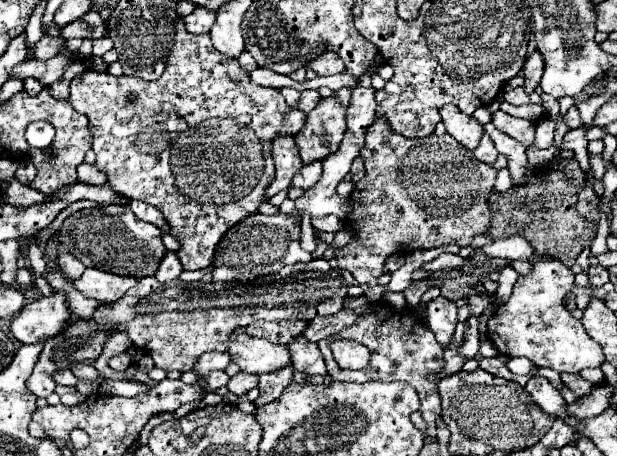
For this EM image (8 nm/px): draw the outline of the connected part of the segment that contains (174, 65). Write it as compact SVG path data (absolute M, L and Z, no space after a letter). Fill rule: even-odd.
M182 20L176 24L176 42L174 42L174 48L172 48L172 52L168 56L166 70L158 80L144 82L144 80L136 76L124 76L124 74L122 76L112 76L108 72L102 74L102 72L88 70L88 72L84 72L84 76L76 76L76 80L72 80L68 102L74 106L76 112L88 116L88 120L90 120L88 128L90 128L90 134L92 134L92 150L96 152L96 166L108 176L108 184L112 186L112 190L116 190L116 194L122 194L122 196L126 196L130 200L134 198L134 200L148 202L148 204L156 206L164 214L164 218L166 218L166 222L170 226L170 234L180 242L180 250L176 252L176 256L182 262L184 270L187 271L195 271L211 265L214 248L216 248L218 240L224 236L224 232L230 226L234 226L236 222L244 220L246 216L256 214L260 204L268 200L264 196L264 192L266 192L268 184L274 180L274 162L272 162L272 154L270 154L272 138L276 138L276 134L298 134L298 130L304 126L304 120L306 120L304 112L292 110L292 108L286 106L284 96L280 94L280 90L250 84L248 72L240 68L236 58L228 58L228 56L216 52L216 48L212 48L212 40L210 40L208 34L204 34L204 36L190 34L184 28ZM128 94L134 94L136 98L128 100Z

